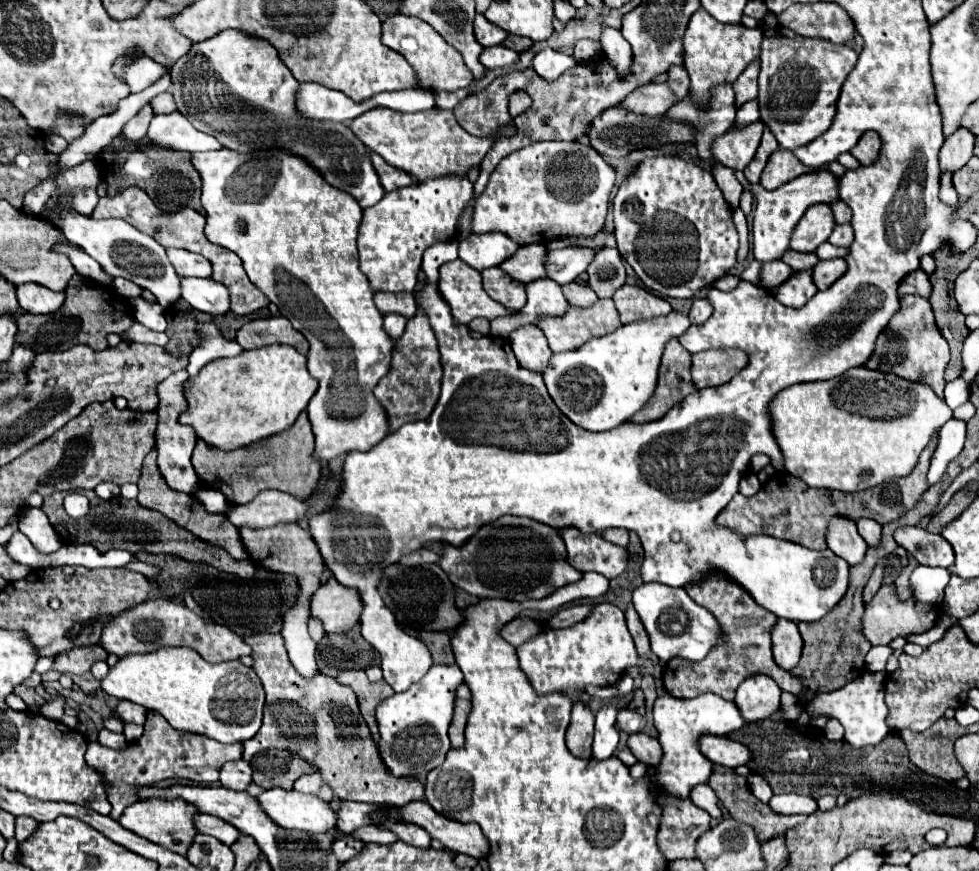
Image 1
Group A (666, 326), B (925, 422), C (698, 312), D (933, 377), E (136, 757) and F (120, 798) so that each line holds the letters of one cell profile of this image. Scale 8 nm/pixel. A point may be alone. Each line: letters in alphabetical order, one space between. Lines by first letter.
A
B
C
D
E F

